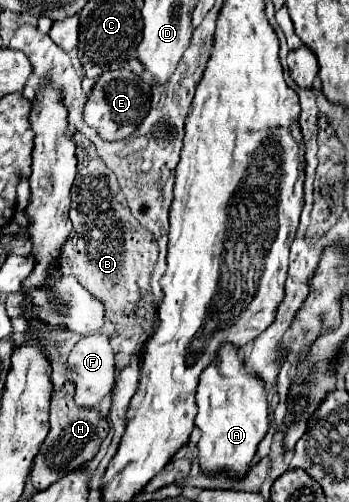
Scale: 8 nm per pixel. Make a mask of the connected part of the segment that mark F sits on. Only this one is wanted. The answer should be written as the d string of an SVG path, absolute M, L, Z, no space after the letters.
M95 333L81 339L67 357L67 377L75 383L75 401L81 407L97 407L105 395L111 393L115 385L115 361L113 347L109 345L107 335Z

